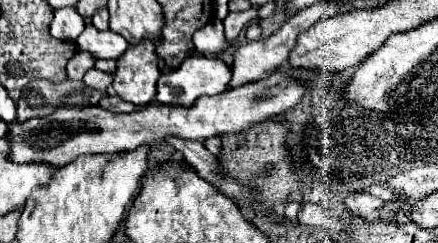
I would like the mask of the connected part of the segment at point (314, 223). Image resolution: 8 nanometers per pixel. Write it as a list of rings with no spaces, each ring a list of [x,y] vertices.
[[[304,203],[298,219],[302,219],[302,223],[310,225],[310,227],[326,227],[328,225],[328,215],[324,211],[324,207],[316,205],[316,203]]]

